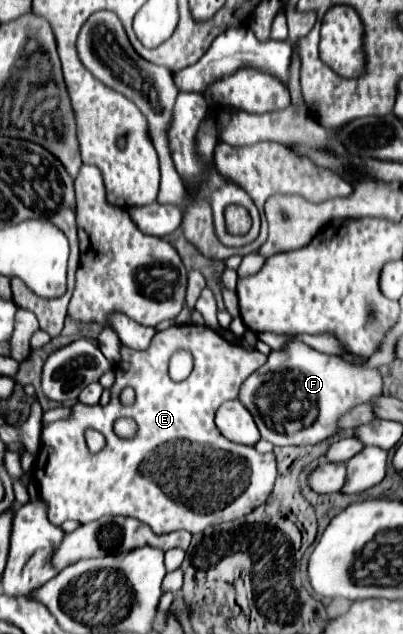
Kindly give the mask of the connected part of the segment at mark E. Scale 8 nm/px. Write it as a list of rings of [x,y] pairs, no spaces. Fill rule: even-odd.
[[[174,324],[174,326],[166,328],[164,332],[158,332],[158,334],[152,338],[150,348],[148,348],[148,350],[142,350],[142,352],[132,350],[132,348],[128,348],[128,346],[120,346],[120,362],[118,362],[116,368],[114,368],[114,372],[116,372],[116,382],[114,382],[112,388],[110,388],[110,402],[108,402],[106,406],[101,406],[100,404],[88,406],[78,402],[71,408],[72,411],[68,418],[56,420],[56,422],[52,422],[52,424],[48,424],[48,426],[42,428],[42,434],[40,434],[40,442],[42,442],[42,444],[40,444],[40,450],[38,450],[38,454],[36,454],[36,464],[34,464],[34,468],[32,468],[32,478],[36,480],[36,484],[38,484],[38,488],[40,488],[40,498],[46,500],[48,506],[50,506],[50,508],[48,508],[48,520],[50,520],[52,524],[60,526],[60,524],[66,522],[66,520],[78,520],[78,522],[84,524],[84,522],[98,520],[100,516],[132,516],[132,518],[138,518],[140,522],[148,524],[156,534],[164,534],[164,532],[172,532],[172,530],[188,530],[190,534],[196,534],[196,532],[202,532],[204,528],[208,528],[208,526],[212,526],[212,524],[216,524],[216,522],[220,524],[220,522],[230,522],[230,520],[244,518],[248,512],[252,512],[254,508],[258,508],[258,506],[268,498],[268,494],[272,492],[272,486],[274,486],[274,480],[276,480],[276,460],[274,460],[274,454],[260,454],[260,452],[256,452],[252,446],[234,444],[234,442],[226,440],[224,436],[220,436],[220,430],[218,430],[216,424],[214,424],[214,412],[218,410],[218,406],[220,406],[222,402],[232,400],[232,398],[238,398],[238,390],[240,390],[242,382],[244,382],[252,372],[256,372],[264,362],[266,362],[266,356],[260,354],[258,350],[246,350],[246,348],[242,348],[240,344],[228,342],[228,340],[226,340],[222,334],[218,334],[216,330],[212,330],[212,328],[208,328],[208,326],[196,326],[196,324],[180,324],[180,326]],[[176,350],[188,350],[188,352],[192,354],[192,358],[194,358],[192,374],[190,374],[186,380],[182,380],[182,382],[174,382],[174,380],[168,376],[168,360],[170,360],[170,356],[172,356]],[[126,386],[132,386],[132,388],[136,390],[136,402],[134,402],[134,406],[128,406],[128,408],[122,406],[122,404],[118,402],[118,394],[120,394],[122,388],[126,388]],[[118,418],[132,418],[132,420],[138,424],[138,434],[136,434],[134,438],[130,438],[130,440],[118,438],[118,436],[114,434],[114,430],[112,430],[112,424],[114,424]],[[88,428],[102,432],[104,438],[106,438],[106,448],[104,448],[102,452],[98,452],[98,454],[90,454],[90,452],[88,452],[88,446],[86,446],[86,440],[84,440],[84,432],[86,432]],[[198,444],[200,444],[204,450],[198,450],[198,448],[196,448]],[[166,490],[178,490],[178,500],[174,500],[172,496],[168,496]]]

